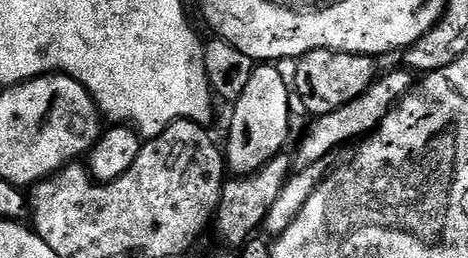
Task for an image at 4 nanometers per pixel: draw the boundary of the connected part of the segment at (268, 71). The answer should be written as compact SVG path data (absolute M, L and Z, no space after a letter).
M274 64L255 65L247 87L233 102L230 114L230 131L224 142L224 157L229 173L234 176L256 174L264 164L287 149L286 141L290 138L292 115L289 100L292 90L284 84L283 77Z

